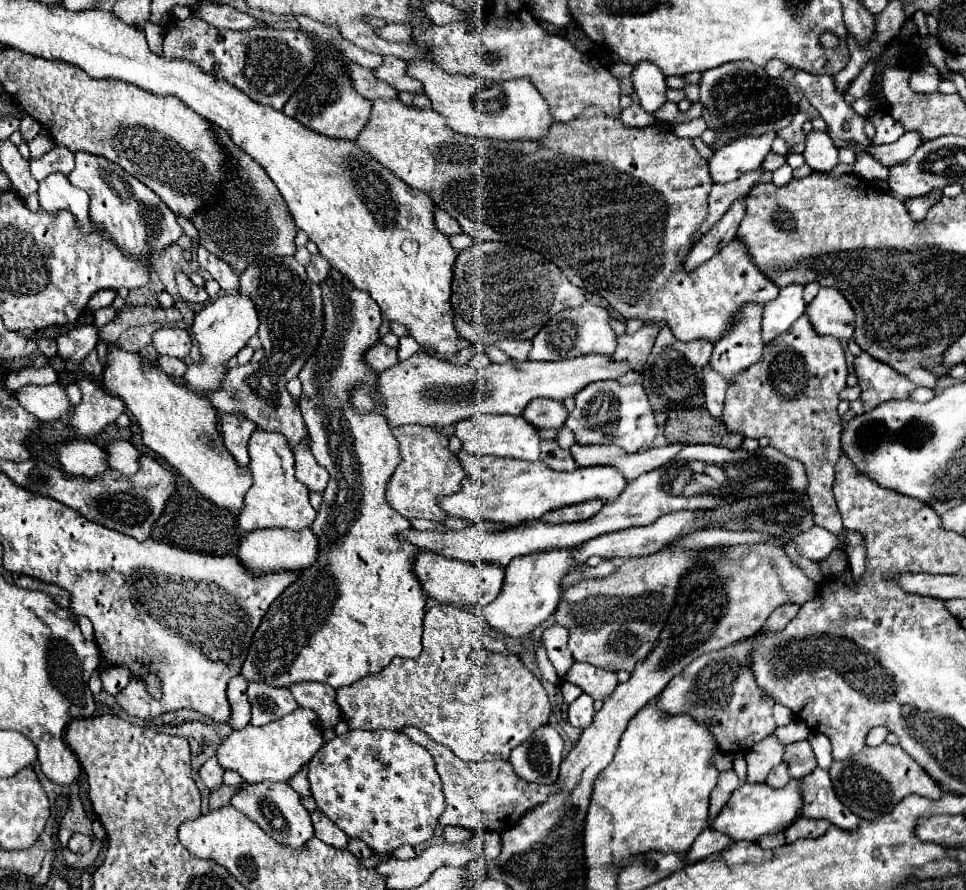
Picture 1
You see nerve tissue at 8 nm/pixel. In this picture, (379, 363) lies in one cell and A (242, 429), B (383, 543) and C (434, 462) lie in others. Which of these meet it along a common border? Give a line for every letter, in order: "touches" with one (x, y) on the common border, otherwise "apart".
A: apart
B: touches (366, 360)
C: apart

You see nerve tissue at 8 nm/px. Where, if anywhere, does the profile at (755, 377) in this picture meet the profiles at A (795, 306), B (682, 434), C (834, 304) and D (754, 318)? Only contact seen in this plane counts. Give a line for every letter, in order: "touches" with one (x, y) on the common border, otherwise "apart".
A: touches (786, 330)
B: touches (731, 431)
C: touches (819, 333)
D: touches (749, 365)

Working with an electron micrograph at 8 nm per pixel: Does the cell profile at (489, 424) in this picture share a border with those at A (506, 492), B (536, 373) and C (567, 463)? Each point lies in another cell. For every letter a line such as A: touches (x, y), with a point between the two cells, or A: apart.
A: touches (499, 456)
B: touches (486, 414)
C: touches (539, 450)

